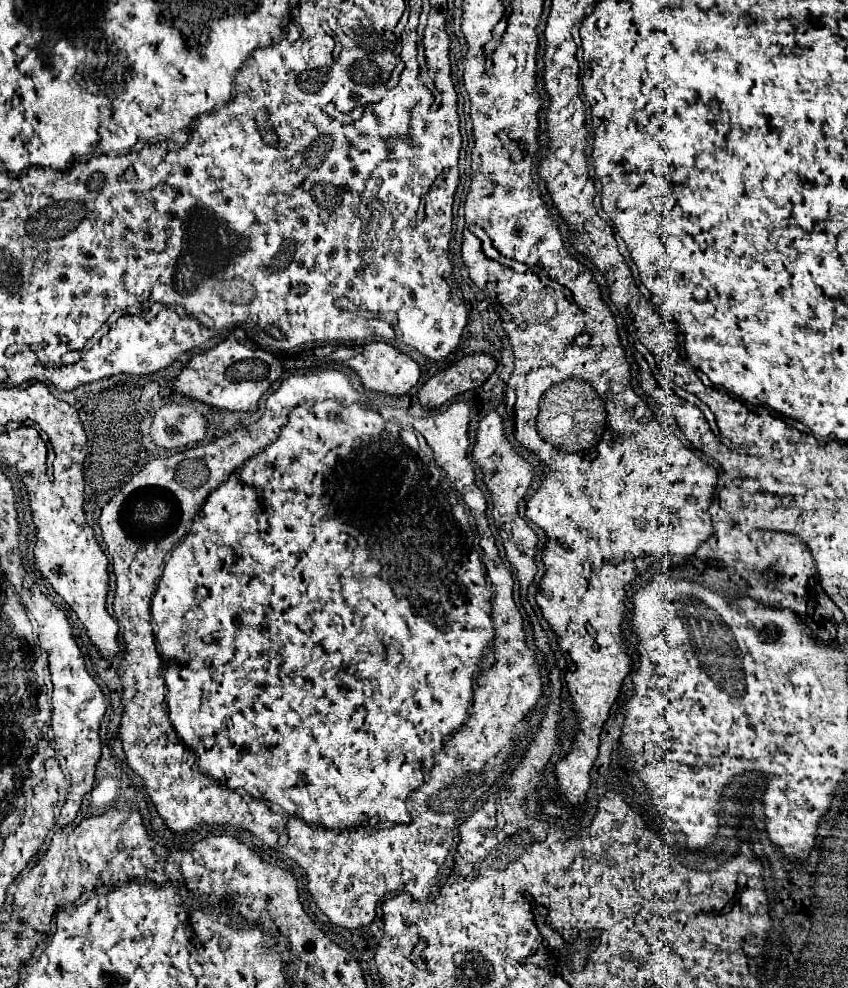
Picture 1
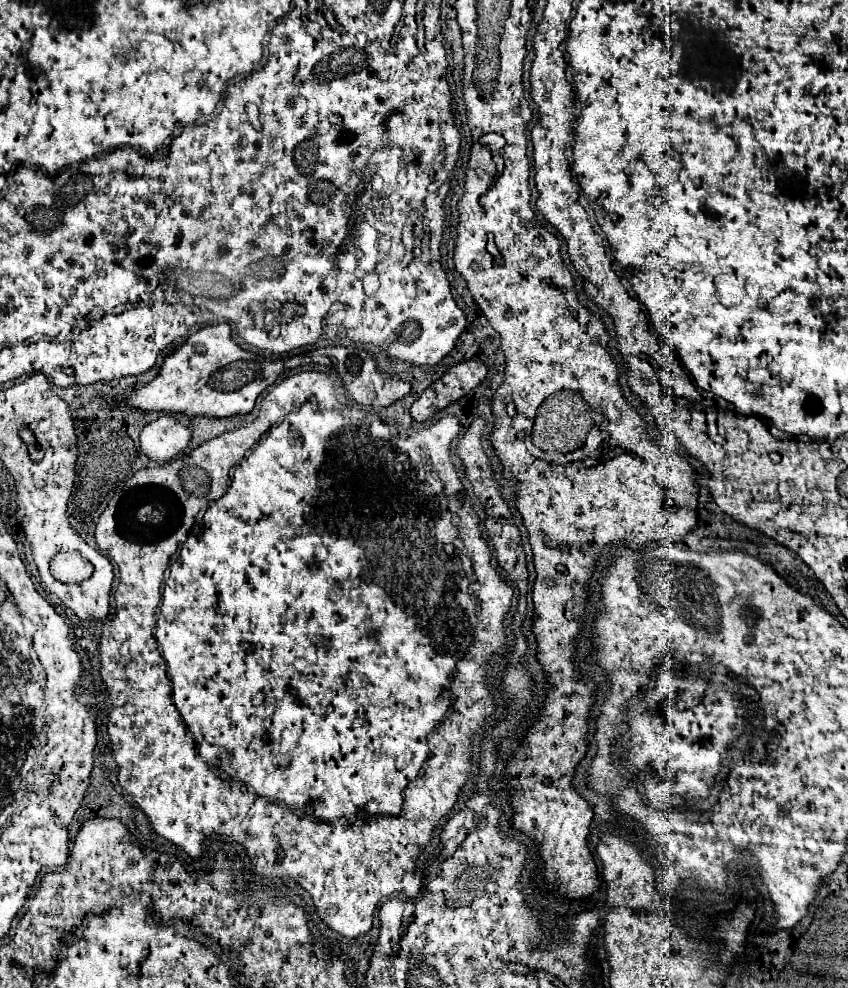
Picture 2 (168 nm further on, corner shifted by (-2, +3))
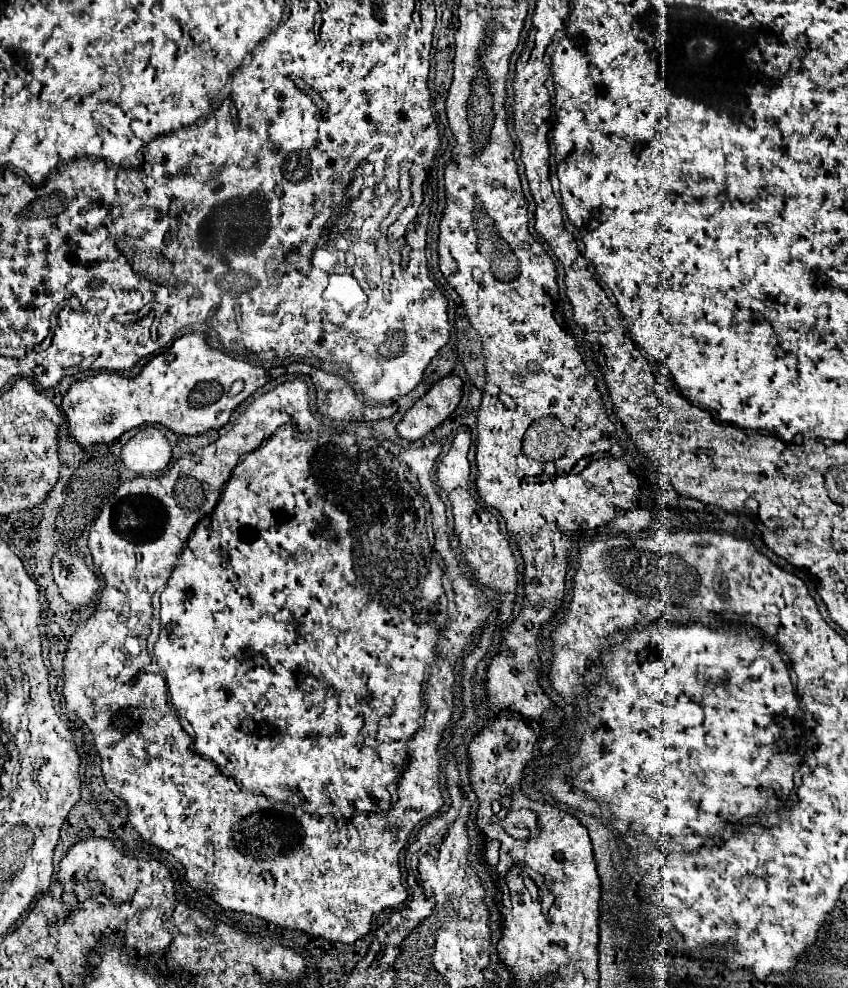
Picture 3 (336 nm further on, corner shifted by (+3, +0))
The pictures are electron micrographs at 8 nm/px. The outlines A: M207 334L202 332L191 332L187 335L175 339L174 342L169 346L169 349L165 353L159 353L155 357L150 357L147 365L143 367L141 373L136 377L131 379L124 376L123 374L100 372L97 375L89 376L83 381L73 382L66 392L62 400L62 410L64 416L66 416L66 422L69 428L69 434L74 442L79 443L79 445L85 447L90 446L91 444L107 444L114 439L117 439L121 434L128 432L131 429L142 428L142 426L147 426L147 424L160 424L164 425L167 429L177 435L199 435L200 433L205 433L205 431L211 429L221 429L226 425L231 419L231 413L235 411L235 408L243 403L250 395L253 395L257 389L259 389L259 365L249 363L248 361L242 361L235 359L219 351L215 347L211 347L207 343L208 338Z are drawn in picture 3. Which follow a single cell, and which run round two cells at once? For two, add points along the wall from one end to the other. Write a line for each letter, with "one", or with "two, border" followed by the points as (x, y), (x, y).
A: one

